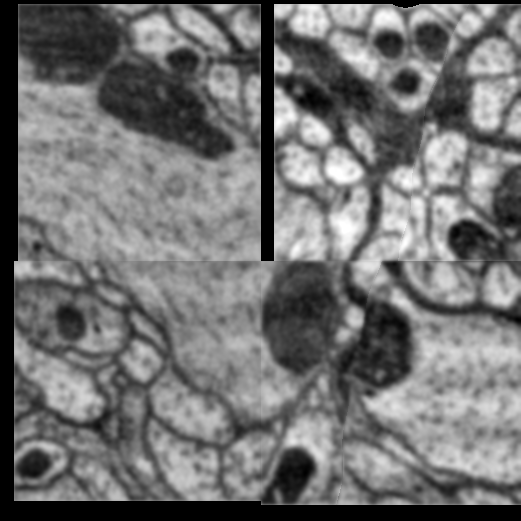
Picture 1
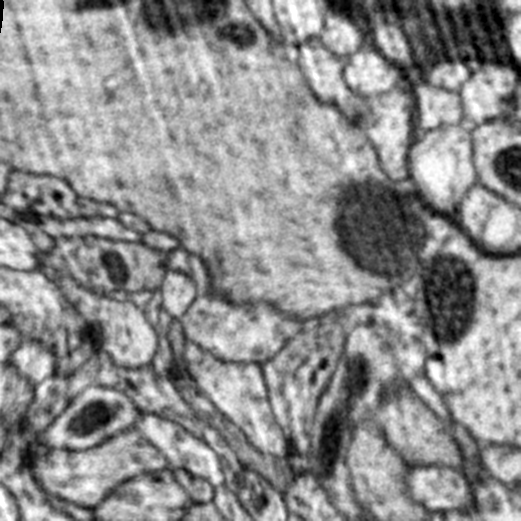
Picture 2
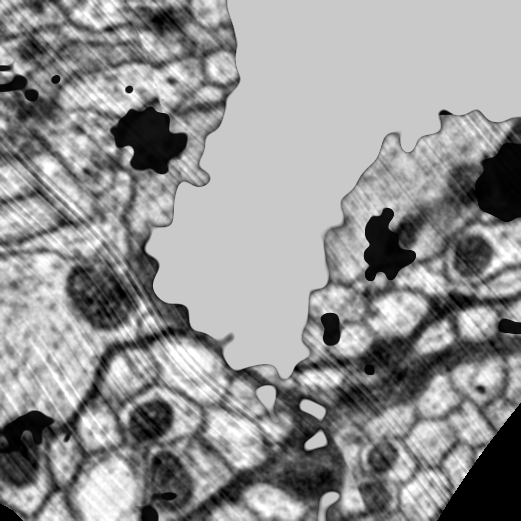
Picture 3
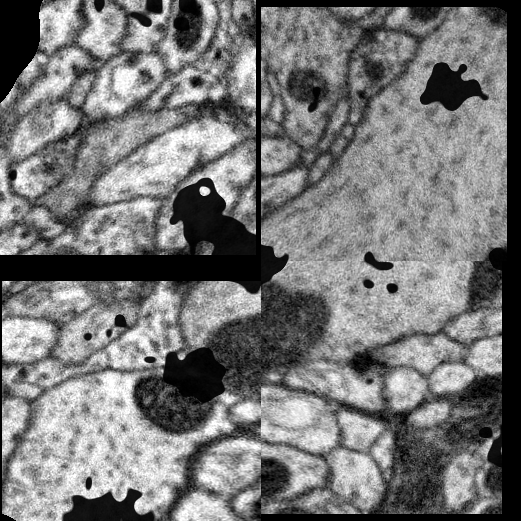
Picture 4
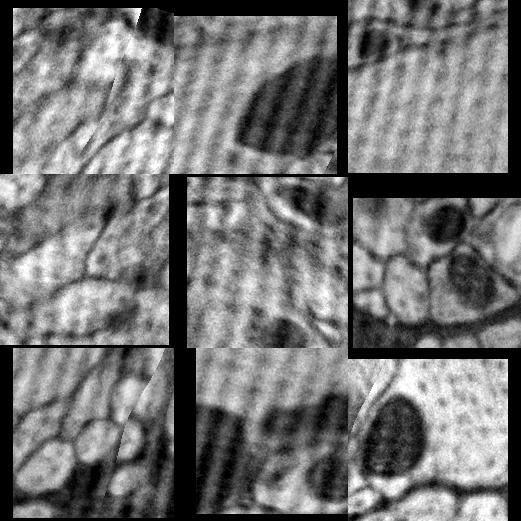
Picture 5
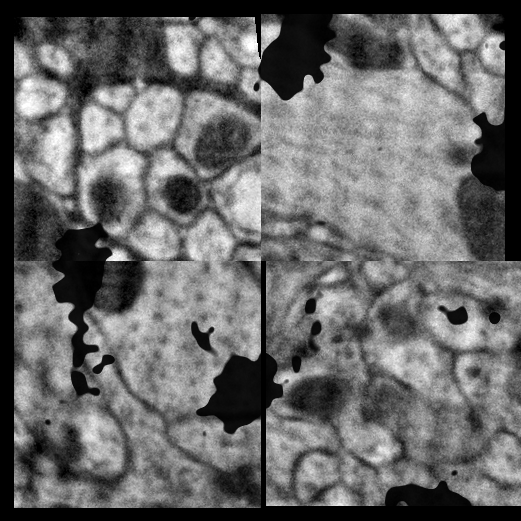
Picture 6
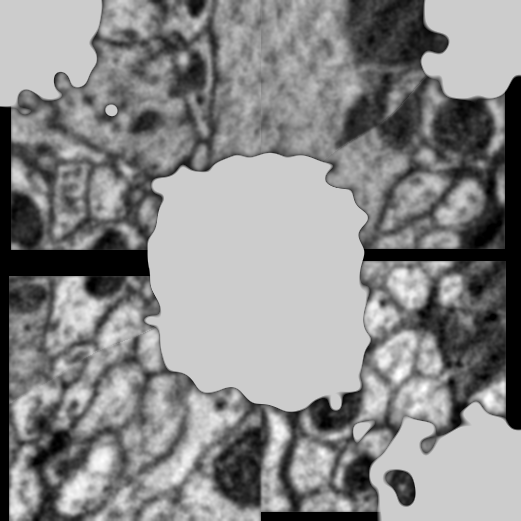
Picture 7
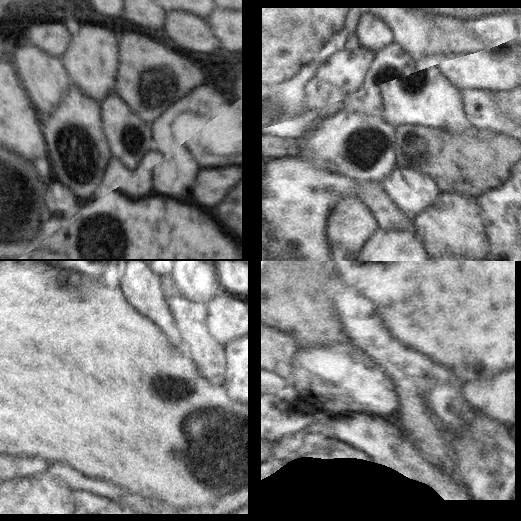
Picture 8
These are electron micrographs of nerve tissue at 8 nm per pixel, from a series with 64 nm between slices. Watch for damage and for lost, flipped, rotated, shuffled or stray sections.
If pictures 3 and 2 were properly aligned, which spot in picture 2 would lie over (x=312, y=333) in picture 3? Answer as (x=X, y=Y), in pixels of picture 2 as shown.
(x=354, y=73)

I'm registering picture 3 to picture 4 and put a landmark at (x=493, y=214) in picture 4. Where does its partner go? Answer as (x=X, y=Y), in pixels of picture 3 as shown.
(x=438, y=164)

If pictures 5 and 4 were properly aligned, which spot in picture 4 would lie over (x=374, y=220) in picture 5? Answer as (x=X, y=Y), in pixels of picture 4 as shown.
(x=296, y=420)

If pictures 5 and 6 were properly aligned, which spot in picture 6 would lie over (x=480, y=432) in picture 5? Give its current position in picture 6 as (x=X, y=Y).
(x=194, y=293)

